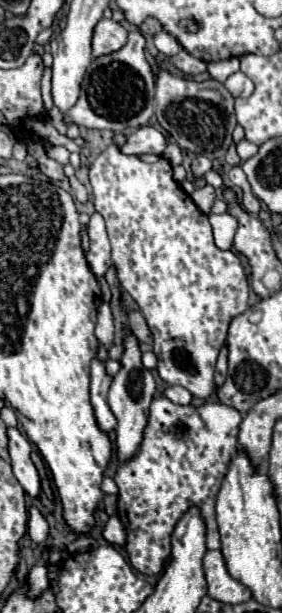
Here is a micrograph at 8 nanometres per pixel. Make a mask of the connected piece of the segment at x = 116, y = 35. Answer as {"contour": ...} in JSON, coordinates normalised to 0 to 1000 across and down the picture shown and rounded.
{"contour":[[[358,31],[330,51],[330,93],[358,93],[429,80],[450,67],[450,51],[401,31]]]}

